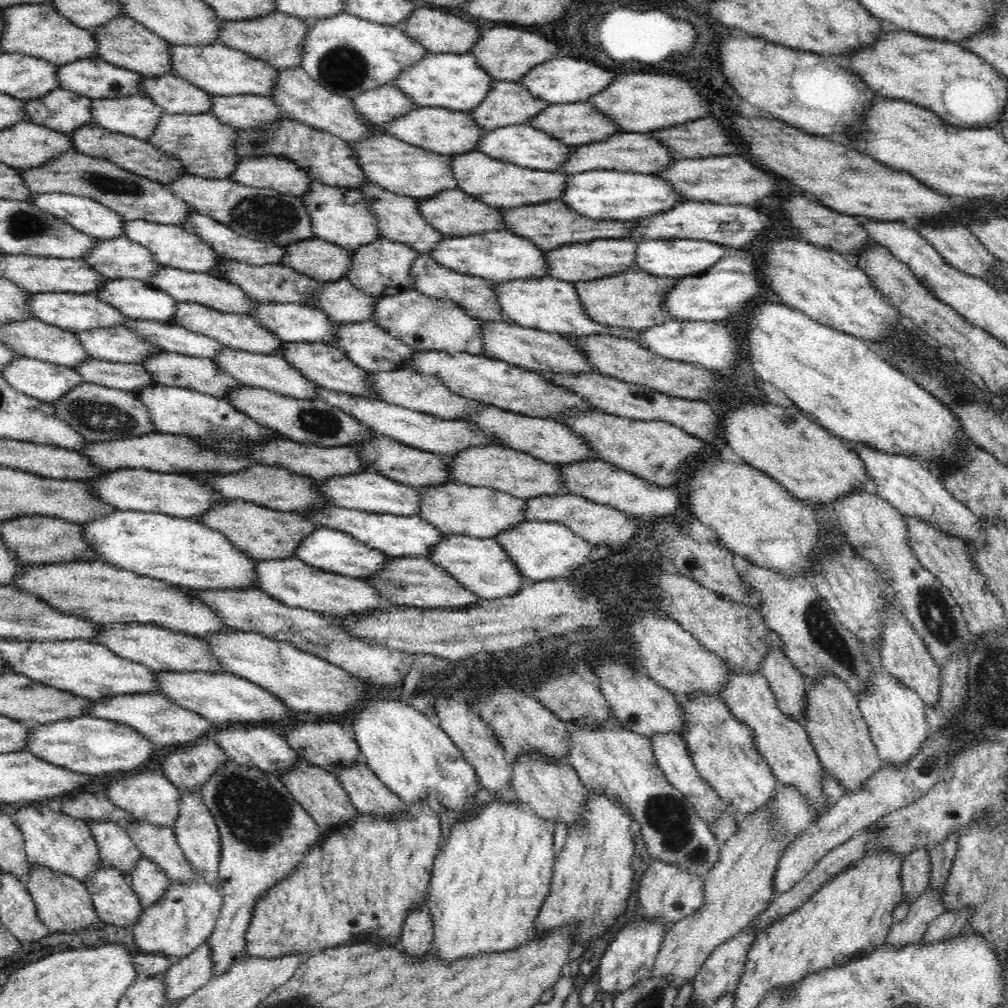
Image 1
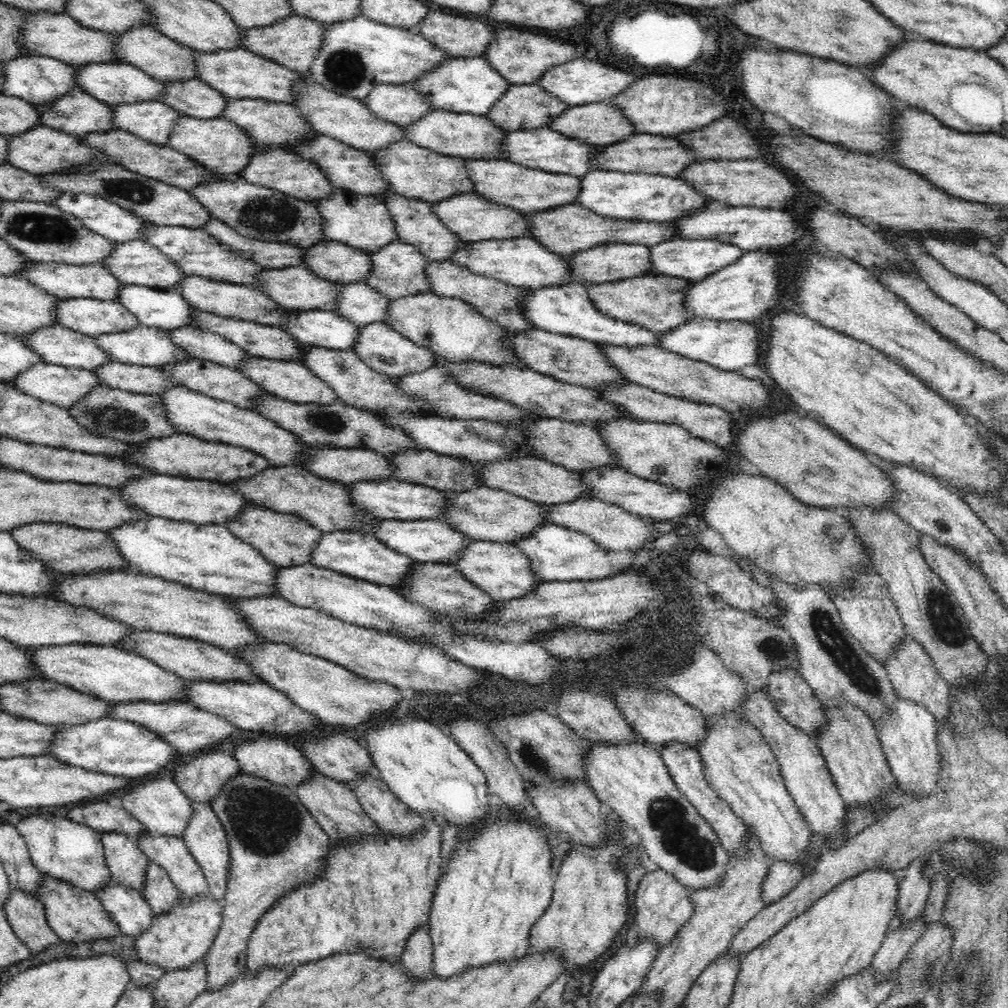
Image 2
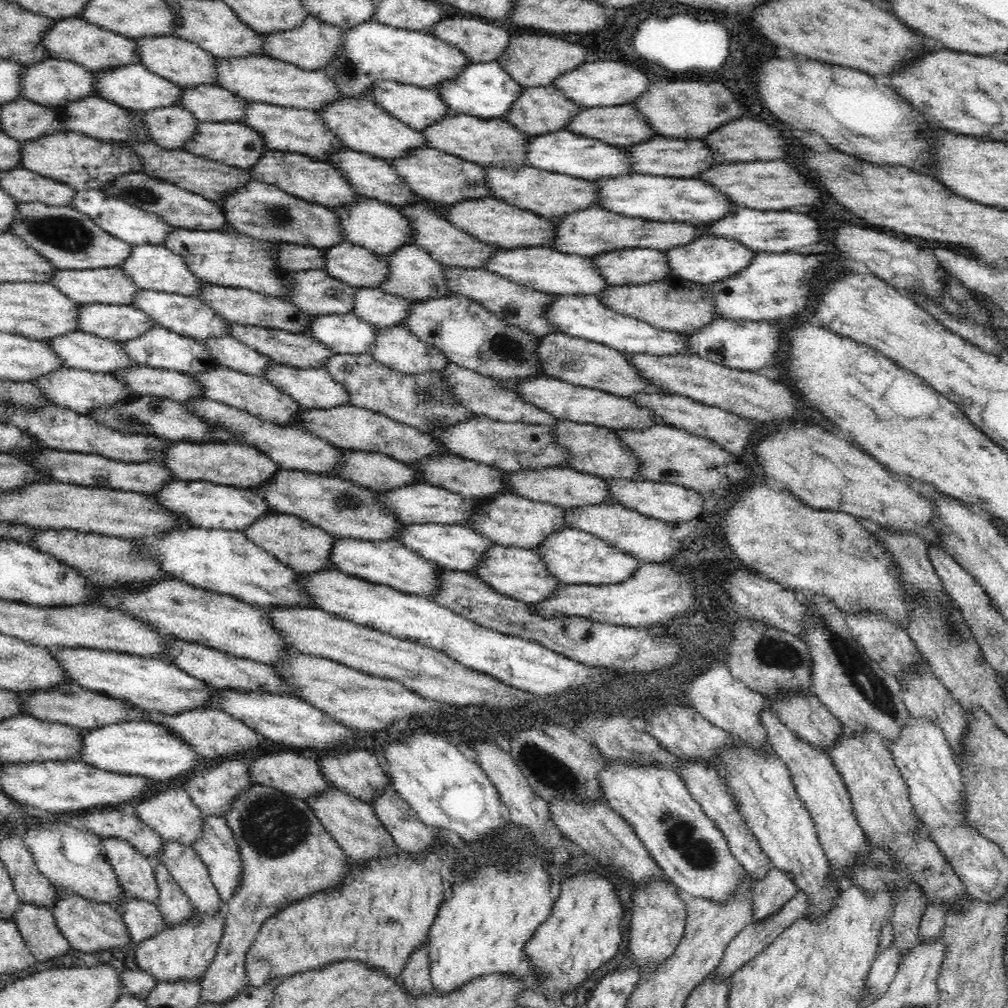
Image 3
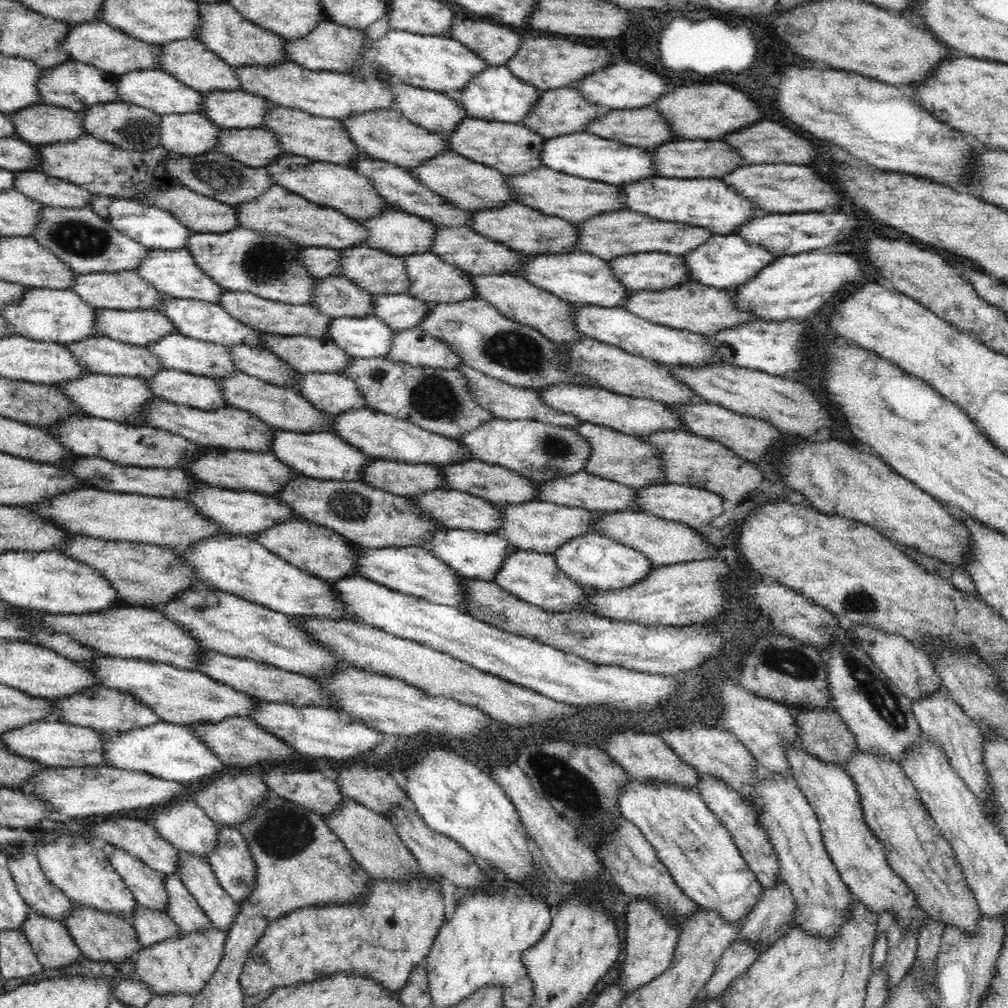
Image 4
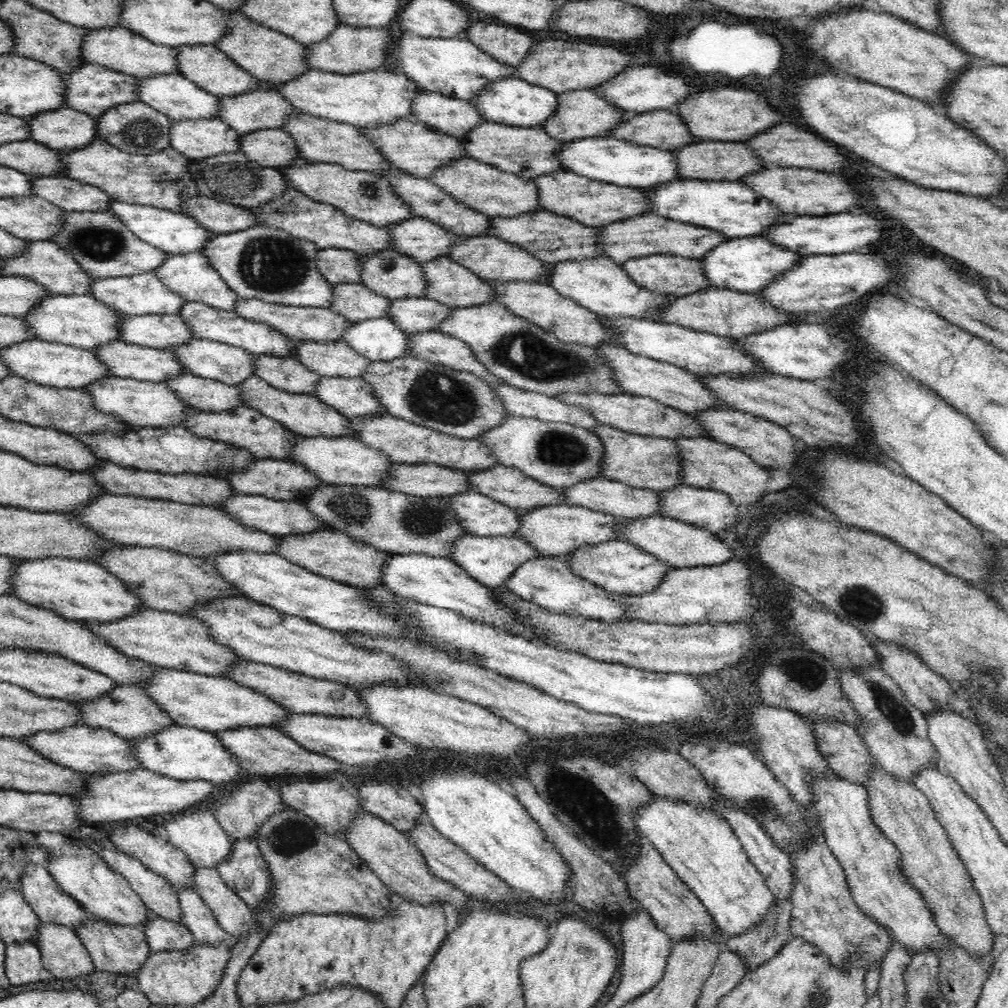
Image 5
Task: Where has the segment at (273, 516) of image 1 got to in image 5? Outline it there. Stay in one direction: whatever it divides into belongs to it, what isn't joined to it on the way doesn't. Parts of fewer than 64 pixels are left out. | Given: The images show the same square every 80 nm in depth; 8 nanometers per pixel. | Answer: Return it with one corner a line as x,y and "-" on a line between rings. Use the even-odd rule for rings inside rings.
316,529
305,533
275,535
275,553
305,568
308,572
327,579
346,583
352,587
373,587
383,585
381,570
390,552
378,550
369,544
354,540
345,532
332,529

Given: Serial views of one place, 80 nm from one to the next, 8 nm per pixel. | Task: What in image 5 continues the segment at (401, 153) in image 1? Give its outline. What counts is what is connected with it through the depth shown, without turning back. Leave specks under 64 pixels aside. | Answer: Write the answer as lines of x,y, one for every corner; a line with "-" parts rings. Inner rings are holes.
460,157
453,163
438,167
429,181
464,203
468,208
486,214
488,217
518,216
525,212
543,209
538,204
538,189
532,180
502,172
490,164
484,164
473,158

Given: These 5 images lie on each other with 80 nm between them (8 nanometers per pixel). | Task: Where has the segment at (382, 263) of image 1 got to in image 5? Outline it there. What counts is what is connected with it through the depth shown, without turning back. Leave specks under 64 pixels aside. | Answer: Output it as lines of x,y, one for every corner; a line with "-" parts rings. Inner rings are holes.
448,257
435,258
433,261
419,263
419,266
421,266
425,278
424,298
437,300
442,304
454,307
473,307
497,301
495,300
497,297
495,290
493,290
491,284
488,284
487,280
476,276
471,270

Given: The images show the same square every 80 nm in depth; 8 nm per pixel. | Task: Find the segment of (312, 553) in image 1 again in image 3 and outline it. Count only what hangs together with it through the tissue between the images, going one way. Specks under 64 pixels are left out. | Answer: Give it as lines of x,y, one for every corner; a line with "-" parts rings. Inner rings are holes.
335,537
333,547
329,552
329,559
333,568
340,572
383,584
408,594
431,598
441,587
439,576
442,568
434,562
424,560
422,556
418,556
396,539
370,541

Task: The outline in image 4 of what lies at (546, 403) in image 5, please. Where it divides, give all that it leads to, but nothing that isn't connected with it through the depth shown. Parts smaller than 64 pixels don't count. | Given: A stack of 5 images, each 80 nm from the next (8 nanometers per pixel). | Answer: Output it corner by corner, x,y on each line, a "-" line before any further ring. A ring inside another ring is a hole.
464,364
458,365
460,373
466,377
466,383
470,387
470,391
474,392
474,401
486,411
490,411
494,415
494,419
504,420
536,420
554,426
566,426
576,428
581,422
580,419
566,413
554,411
552,407
548,407
536,390
514,387
510,384
502,383
500,380
485,376
477,369
468,367

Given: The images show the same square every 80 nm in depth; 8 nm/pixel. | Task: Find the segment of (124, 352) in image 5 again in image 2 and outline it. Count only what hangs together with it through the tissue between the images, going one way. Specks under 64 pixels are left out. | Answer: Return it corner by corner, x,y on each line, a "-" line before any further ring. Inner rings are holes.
62,325
37,328
31,333
16,336
48,364
88,371
98,370
111,358
94,342
90,335
70,330

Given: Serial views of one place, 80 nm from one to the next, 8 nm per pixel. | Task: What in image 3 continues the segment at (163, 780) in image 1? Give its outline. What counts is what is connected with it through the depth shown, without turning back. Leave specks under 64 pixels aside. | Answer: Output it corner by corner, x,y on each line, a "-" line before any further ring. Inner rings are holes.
176,781
164,783
161,789
135,800
134,810
138,818
153,828
164,841
176,841
191,847
203,829
203,814
199,806
193,803
188,791

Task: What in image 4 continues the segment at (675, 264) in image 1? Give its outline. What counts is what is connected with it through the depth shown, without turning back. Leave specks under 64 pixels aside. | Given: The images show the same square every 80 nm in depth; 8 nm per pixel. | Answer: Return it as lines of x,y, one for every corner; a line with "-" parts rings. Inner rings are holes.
712,235
693,251
683,254
685,267
691,278
700,284
717,289
733,290
739,284
752,280
767,264
773,263
780,254
774,254
757,244
746,242
740,235

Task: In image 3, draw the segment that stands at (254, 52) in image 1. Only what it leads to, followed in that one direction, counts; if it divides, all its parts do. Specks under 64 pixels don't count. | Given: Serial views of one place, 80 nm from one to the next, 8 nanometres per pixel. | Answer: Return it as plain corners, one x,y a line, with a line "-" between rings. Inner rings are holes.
306,17
299,27
288,32
264,33
263,54
274,59
283,60
307,71
324,68
342,50
344,44
344,30
335,25
322,22
316,17

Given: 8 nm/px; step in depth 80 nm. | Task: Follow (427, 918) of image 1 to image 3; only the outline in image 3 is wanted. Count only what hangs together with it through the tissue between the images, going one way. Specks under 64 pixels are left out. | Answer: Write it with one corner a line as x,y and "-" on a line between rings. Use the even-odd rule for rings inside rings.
420,945
416,952
410,954
412,958
406,962
406,968
402,972
402,982
408,988
412,996
428,994
434,990
430,980
430,958
428,947

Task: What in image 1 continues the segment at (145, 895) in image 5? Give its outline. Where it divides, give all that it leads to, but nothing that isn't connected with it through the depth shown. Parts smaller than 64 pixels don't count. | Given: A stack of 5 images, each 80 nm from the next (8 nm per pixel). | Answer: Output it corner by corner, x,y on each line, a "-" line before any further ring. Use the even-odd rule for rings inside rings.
88,821
91,835
96,839
101,860
109,868
125,872
126,878
134,870
142,852
136,847
126,827
116,821

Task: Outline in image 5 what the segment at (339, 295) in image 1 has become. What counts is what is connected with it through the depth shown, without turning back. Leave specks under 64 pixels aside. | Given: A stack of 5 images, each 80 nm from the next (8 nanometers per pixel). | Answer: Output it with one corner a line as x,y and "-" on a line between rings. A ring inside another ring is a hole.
423,296
391,299
389,319
404,332
434,331
453,308

